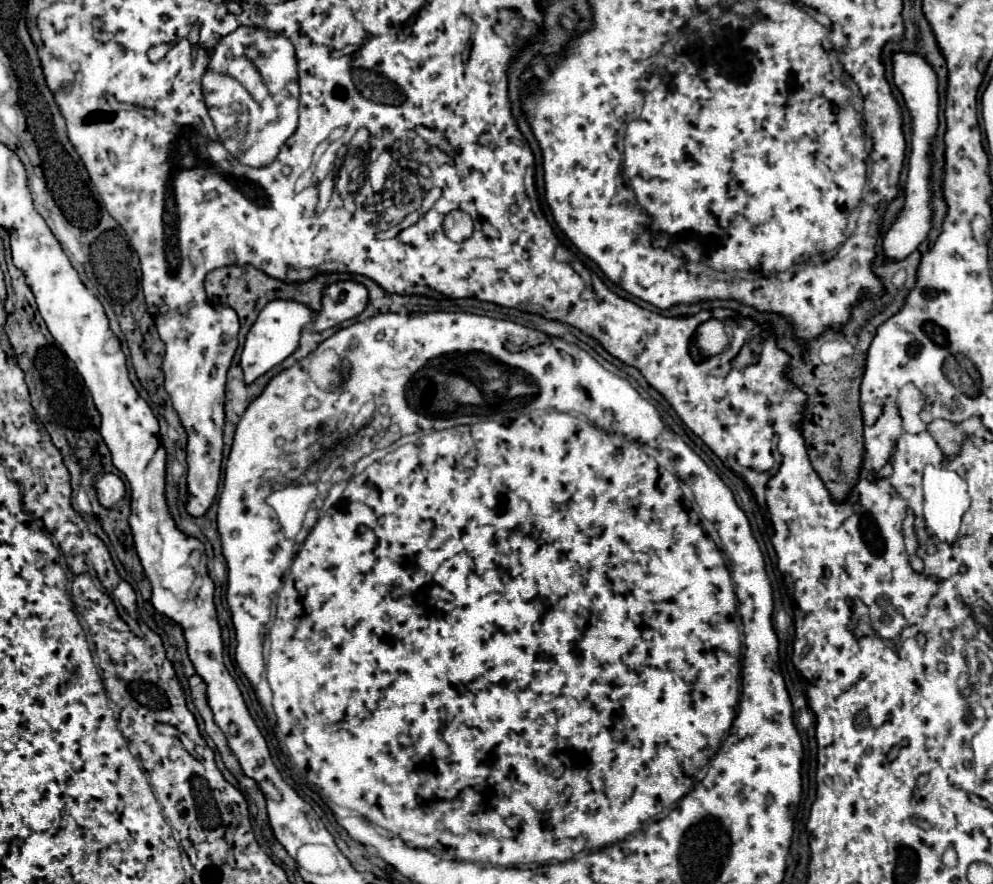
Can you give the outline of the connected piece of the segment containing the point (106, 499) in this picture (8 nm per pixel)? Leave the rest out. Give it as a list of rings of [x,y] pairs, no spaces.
[[[117,474],[99,476],[95,490],[97,490],[97,498],[99,498],[101,506],[105,506],[105,508],[115,506],[125,496],[125,484]]]

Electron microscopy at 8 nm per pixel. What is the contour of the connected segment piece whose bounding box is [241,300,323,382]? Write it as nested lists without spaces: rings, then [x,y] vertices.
[[[271,300],[269,304],[265,304],[263,312],[259,312],[253,328],[247,334],[245,350],[241,354],[241,368],[245,372],[245,380],[253,382],[261,374],[265,374],[273,366],[277,366],[281,360],[291,356],[293,350],[299,346],[301,330],[309,322],[313,322],[313,332],[321,332],[321,330],[315,330],[315,324],[317,324],[317,320],[321,320],[321,316],[323,316],[323,312],[313,312],[305,304],[291,302],[291,300]]]

